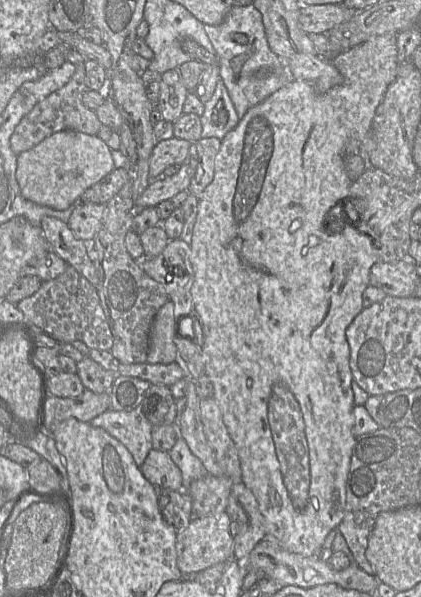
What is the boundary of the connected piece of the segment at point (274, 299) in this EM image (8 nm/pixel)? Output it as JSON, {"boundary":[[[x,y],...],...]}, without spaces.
{"boundary":[[[388,33],[341,52],[330,62],[338,69],[342,81],[327,92],[319,93],[310,83],[293,79],[264,101],[251,107],[236,127],[221,139],[221,146],[215,157],[214,178],[198,198],[197,219],[190,243],[190,262],[194,272],[191,286],[193,313],[199,320],[204,335],[202,357],[205,374],[213,384],[213,398],[221,409],[223,421],[237,448],[242,482],[257,500],[266,534],[276,538],[287,551],[306,557],[322,556],[326,536],[337,529],[344,517],[345,486],[356,440],[353,434],[355,403],[351,385],[354,379],[349,366],[350,348],[346,329],[364,308],[363,292],[370,285],[370,269],[379,261],[379,250],[372,238],[347,222],[353,216],[338,212],[331,217],[337,221],[330,231],[325,223],[336,220],[330,219],[330,212],[347,197],[352,183],[346,171],[346,157],[348,154],[362,154],[361,144],[371,135],[377,107],[388,86],[397,78],[399,60],[396,42],[397,34]]]}

